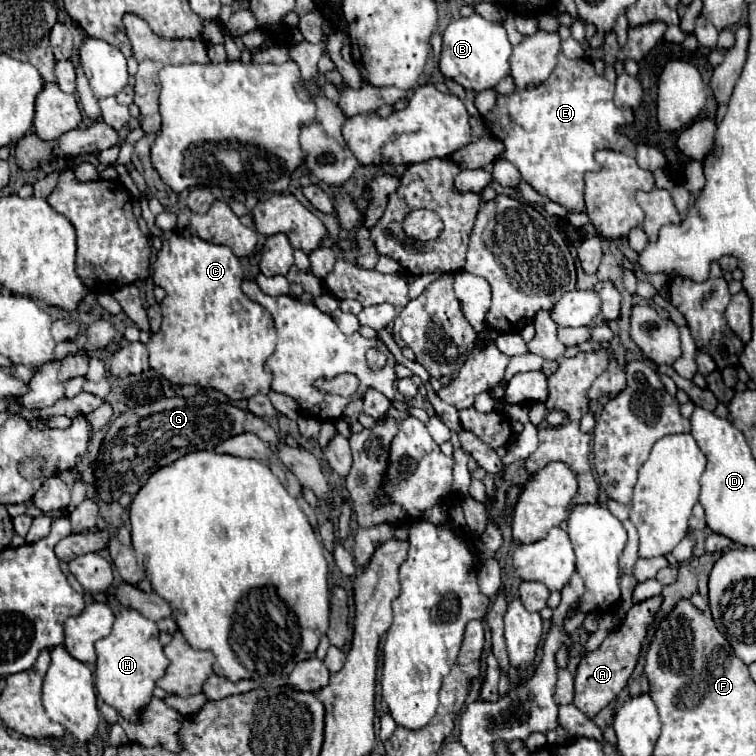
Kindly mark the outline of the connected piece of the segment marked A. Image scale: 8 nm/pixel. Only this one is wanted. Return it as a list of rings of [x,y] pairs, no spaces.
[[[651,597],[643,603],[637,603],[629,609],[627,617],[623,619],[623,623],[611,631],[605,641],[601,643],[601,647],[593,653],[587,653],[575,673],[575,707],[579,707],[589,719],[593,719],[603,707],[609,705],[609,701],[613,701],[619,691],[627,685],[627,679],[631,677],[635,665],[637,665],[637,657],[641,653],[641,645],[643,639],[647,635],[647,627],[655,615],[655,611],[661,605],[661,597]]]

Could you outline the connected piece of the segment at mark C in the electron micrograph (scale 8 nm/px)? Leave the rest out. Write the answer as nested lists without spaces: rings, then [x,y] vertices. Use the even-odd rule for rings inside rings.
[[[165,231],[163,247],[159,249],[153,263],[153,281],[167,291],[165,299],[161,301],[161,329],[159,333],[151,335],[147,343],[149,365],[159,375],[171,383],[199,385],[223,391],[233,401],[249,399],[257,393],[269,393],[273,375],[265,371],[265,361],[275,351],[273,317],[259,303],[243,295],[243,269],[229,247],[207,243],[199,237],[183,237],[175,231]]]

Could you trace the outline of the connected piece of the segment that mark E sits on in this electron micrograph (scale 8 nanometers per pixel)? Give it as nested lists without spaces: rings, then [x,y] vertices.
[[[563,53],[557,55],[557,67],[549,75],[547,81],[543,81],[537,87],[531,89],[517,89],[511,97],[499,95],[495,109],[487,115],[485,123],[489,131],[503,141],[505,151],[503,159],[517,165],[521,171],[523,181],[527,181],[537,193],[549,197],[551,201],[571,209],[571,211],[585,211],[583,201],[583,175],[587,171],[597,171],[597,163],[593,159],[595,149],[615,149],[627,155],[635,155],[635,145],[625,137],[617,133],[619,125],[625,125],[631,121],[631,111],[615,107],[613,101],[613,83],[607,81],[605,75],[597,75],[593,69],[593,63],[587,59],[567,59]]]

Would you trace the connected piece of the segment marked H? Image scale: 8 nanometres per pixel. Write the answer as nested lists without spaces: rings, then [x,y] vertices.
[[[123,609],[115,615],[113,631],[109,637],[95,643],[97,663],[95,663],[95,687],[99,697],[117,709],[127,721],[137,721],[139,711],[153,697],[155,681],[169,667],[169,659],[159,643],[159,627],[155,621],[145,619],[135,609]]]

